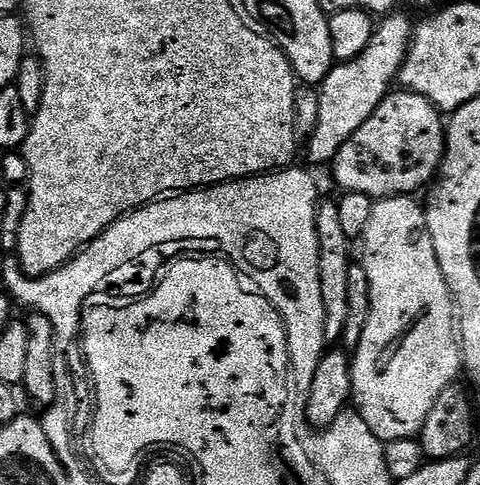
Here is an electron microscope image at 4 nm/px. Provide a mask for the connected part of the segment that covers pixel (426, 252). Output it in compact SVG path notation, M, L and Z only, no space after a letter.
M410 196L375 201L372 220L368 220L368 228L360 239L360 265L368 272L370 285L370 315L358 349L352 354L352 406L384 444L418 438L436 400L459 381L458 373L461 375L464 370L460 338L456 333L454 299L450 296L444 272L440 272L436 248L432 248L425 209L414 201Z

